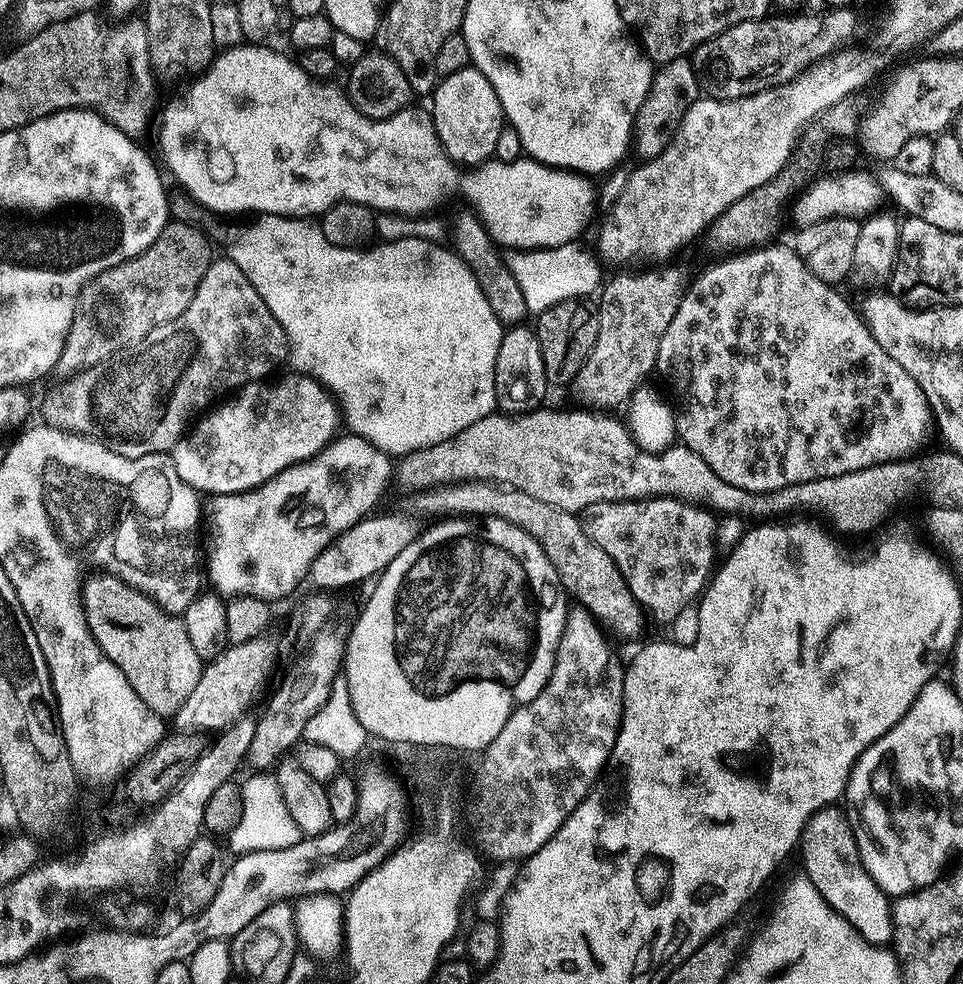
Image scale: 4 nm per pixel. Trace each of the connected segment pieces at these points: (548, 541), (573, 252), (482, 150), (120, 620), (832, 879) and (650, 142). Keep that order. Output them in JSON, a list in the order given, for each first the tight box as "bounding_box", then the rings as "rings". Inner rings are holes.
[{"bounding_box":[418,480,645,640],"rings":[[[468,480],[465,484],[448,484],[442,488],[429,488],[428,491],[419,493],[418,500],[420,500],[420,508],[424,512],[430,511],[431,508],[457,508],[460,511],[457,513],[466,518],[497,516],[526,530],[526,534],[530,534],[530,538],[534,538],[534,542],[538,542],[542,546],[546,558],[550,558],[560,583],[564,585],[565,593],[571,594],[573,597],[576,595],[580,599],[577,600],[579,605],[584,607],[609,633],[617,632],[618,635],[632,640],[643,630],[645,609],[630,592],[630,586],[626,586],[624,575],[618,570],[618,566],[614,566],[610,554],[606,554],[606,550],[602,550],[602,546],[598,546],[593,542],[592,537],[587,536],[583,523],[573,513],[562,510],[558,506],[550,506],[550,502],[541,502],[539,498],[533,498],[532,495],[517,488],[489,484],[483,480]]]},{"bounding_box":[503,242,601,314],"rings":[[[573,242],[553,248],[508,250],[503,253],[510,274],[514,274],[514,282],[518,282],[522,295],[526,297],[529,313],[539,314],[563,300],[591,297],[591,292],[593,295],[601,287],[601,261],[591,251],[588,253],[582,245]]]},{"bounding_box":[430,66,506,166],"rings":[[[475,66],[458,70],[443,77],[431,93],[430,111],[434,130],[446,154],[462,166],[475,166],[494,157],[498,134],[506,127],[504,111],[494,94],[494,86]]]},{"bounding_box":[82,575,205,718],"rings":[[[119,575],[89,577],[82,590],[84,597],[84,616],[87,618],[88,629],[96,639],[102,651],[126,674],[130,686],[162,718],[175,717],[176,711],[190,698],[194,686],[198,686],[198,678],[202,674],[205,661],[198,658],[194,646],[190,643],[190,634],[186,634],[186,626],[180,616],[171,616],[161,605],[153,602],[150,597],[142,594],[137,588],[132,588]]]},{"bounding_box":[798,806,892,946],"rings":[[[823,806],[804,823],[804,829],[800,834],[798,856],[804,863],[803,875],[814,882],[818,894],[826,898],[826,902],[850,926],[856,930],[868,942],[877,946],[889,943],[892,936],[892,908],[890,898],[870,878],[862,858],[858,854],[858,842],[852,833],[852,826],[848,823],[845,809],[840,806]]]},{"bounding_box":[631,58,702,161],"rings":[[[688,58],[671,60],[659,65],[652,73],[652,85],[646,94],[646,102],[636,115],[636,125],[632,127],[631,147],[640,155],[641,161],[652,160],[672,141],[676,127],[682,122],[686,110],[696,100],[701,99],[702,91],[697,72],[693,68],[693,61]]]}]

